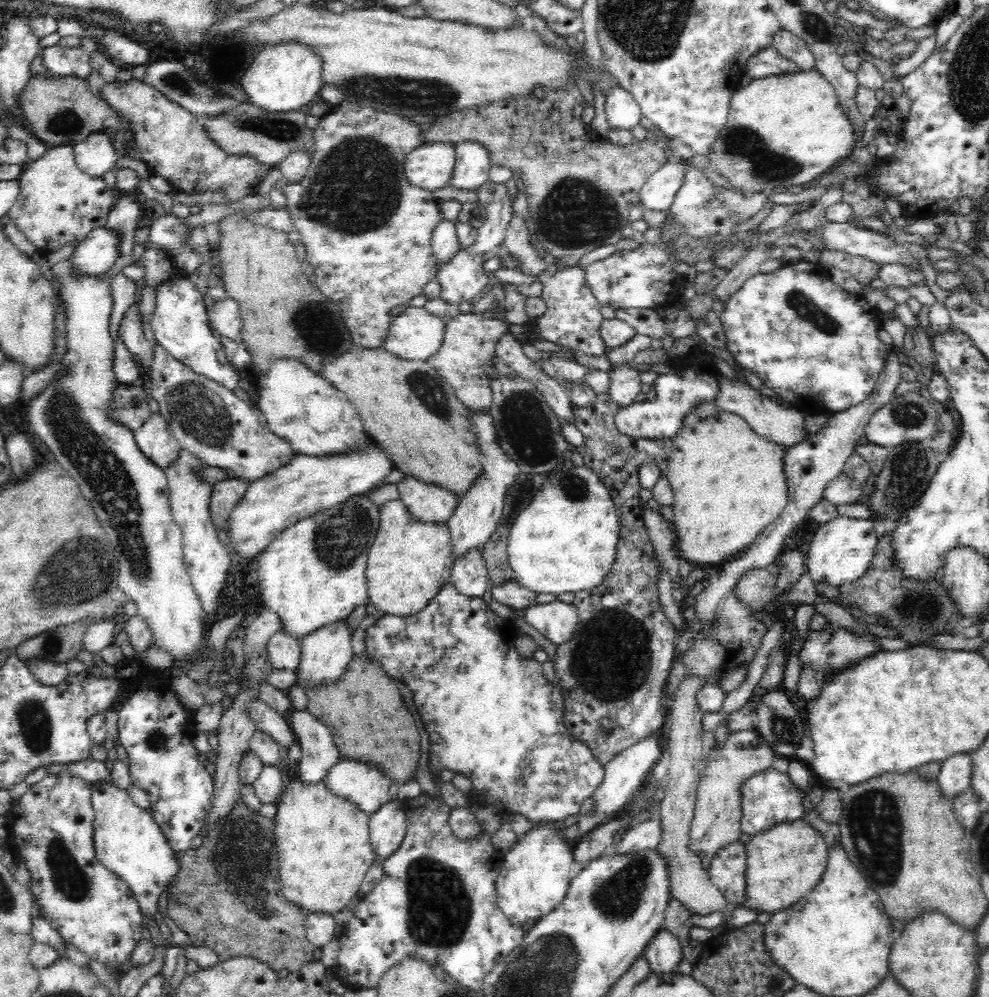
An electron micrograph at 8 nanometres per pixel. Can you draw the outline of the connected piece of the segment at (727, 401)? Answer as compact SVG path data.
M724 377L719 384L720 392L716 394L715 405L726 412L741 416L762 438L788 448L808 438L809 433L804 429L804 411L795 409L793 406L782 407L776 400L768 398L749 386L743 378L732 380Z

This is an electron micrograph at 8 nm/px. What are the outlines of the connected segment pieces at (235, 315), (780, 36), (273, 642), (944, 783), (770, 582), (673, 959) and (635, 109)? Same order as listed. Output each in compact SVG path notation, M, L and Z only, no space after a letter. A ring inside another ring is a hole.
M232 297L218 301L208 301L207 315L210 327L215 333L234 340L242 346L242 319L239 315L239 306Z
M784 27L774 35L772 46L783 58L794 62L800 71L815 70L816 62L807 42Z
M283 629L278 630L266 642L266 657L276 670L293 670L300 662L300 639L289 636Z
M962 752L943 760L937 776L942 796L955 799L971 786L972 761L969 753Z
M768 568L753 569L749 572L744 573L740 576L740 582L736 582L737 597L741 601L749 602L751 606L756 607L756 609L767 608L774 601L774 592L776 592L777 579L776 576L773 577Z
M661 927L643 952L651 972L660 974L675 973L682 956L679 938Z
M620 86L610 88L605 96L605 114L612 129L631 131L642 120L641 108L630 92Z

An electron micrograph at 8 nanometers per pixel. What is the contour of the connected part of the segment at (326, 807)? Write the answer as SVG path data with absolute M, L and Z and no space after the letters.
M299 778L286 780L275 805L278 812L273 818L273 831L279 860L278 883L285 899L309 913L333 915L340 912L358 895L360 884L375 858L369 841L369 815L361 812L356 805L332 794L323 780L310 784L301 782Z

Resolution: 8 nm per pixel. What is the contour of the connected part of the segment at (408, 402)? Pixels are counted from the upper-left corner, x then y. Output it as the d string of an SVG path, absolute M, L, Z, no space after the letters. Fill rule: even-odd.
M382 346L370 350L362 348L356 352L348 352L348 356L340 356L340 360L328 364L322 376L340 392L348 396L348 400L358 408L364 429L377 443L377 446L389 456L393 468L401 470L405 476L412 476L424 483L432 483L436 487L455 494L459 499L466 494L468 488L483 475L484 453L478 444L478 435L472 425L470 413L463 402L458 400L453 388L444 381L435 370L422 360L402 360L386 352Z

